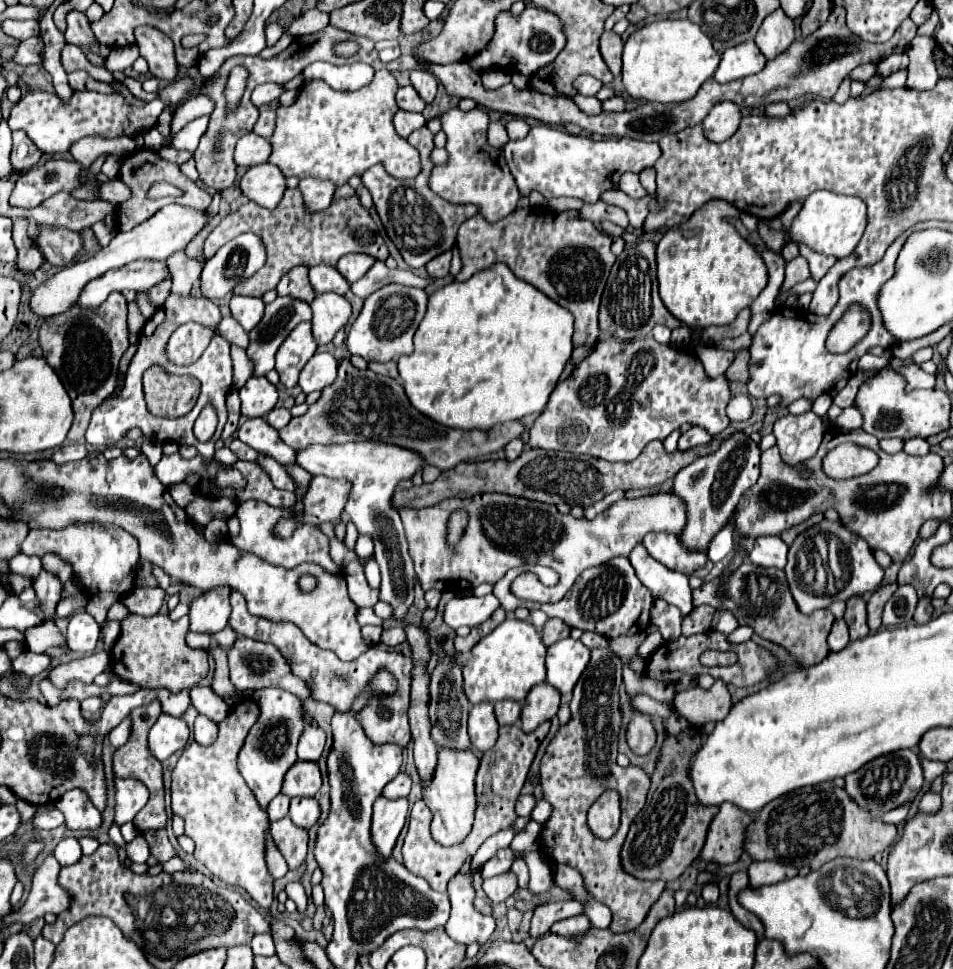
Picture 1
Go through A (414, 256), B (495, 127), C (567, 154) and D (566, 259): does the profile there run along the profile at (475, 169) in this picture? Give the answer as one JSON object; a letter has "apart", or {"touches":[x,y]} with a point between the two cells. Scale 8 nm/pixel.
{"A":{"touches":[446,198]},"B":{"touches":[486,135]},"C":{"touches":[515,183]},"D":{"touches":[496,220]}}

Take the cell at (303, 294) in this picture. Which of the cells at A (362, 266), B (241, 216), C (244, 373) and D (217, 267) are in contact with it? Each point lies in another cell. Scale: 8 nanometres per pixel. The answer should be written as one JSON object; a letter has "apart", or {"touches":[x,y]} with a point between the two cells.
{"A":"apart","B":{"touches":[289,270]},"C":"apart","D":"apart"}

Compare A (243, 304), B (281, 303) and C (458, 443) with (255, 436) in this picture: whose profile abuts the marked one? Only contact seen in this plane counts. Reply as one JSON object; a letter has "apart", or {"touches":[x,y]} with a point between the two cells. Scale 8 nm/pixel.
{"A":"apart","B":"apart","C":{"touches":[284,442]}}

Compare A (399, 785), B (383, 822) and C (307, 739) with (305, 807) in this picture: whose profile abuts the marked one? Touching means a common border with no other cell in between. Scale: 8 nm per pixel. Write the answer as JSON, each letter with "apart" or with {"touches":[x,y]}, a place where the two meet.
{"A":"apart","B":"apart","C":"apart"}

